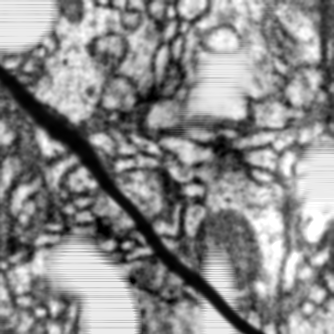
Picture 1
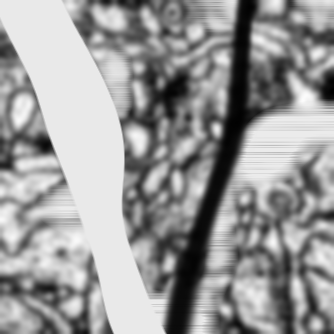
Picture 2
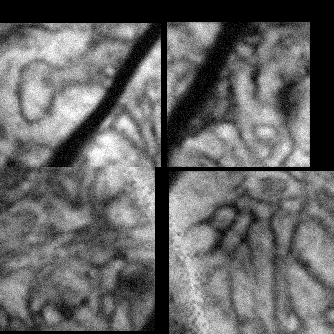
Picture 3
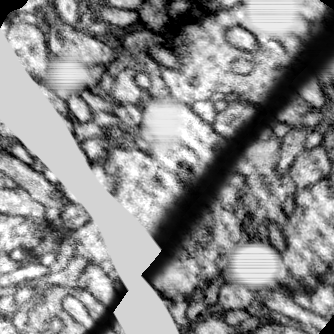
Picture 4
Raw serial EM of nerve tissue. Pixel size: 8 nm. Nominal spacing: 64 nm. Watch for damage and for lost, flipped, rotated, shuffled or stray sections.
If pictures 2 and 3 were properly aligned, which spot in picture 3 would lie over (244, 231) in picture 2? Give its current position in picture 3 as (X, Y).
(231, 212)

